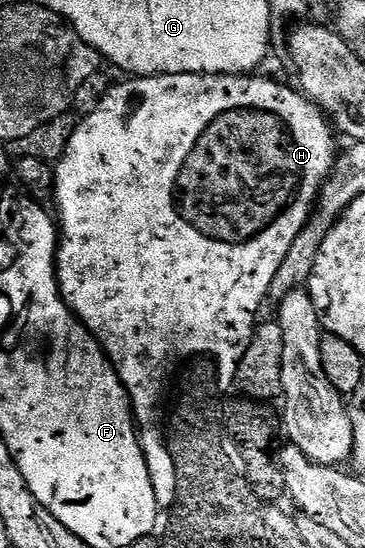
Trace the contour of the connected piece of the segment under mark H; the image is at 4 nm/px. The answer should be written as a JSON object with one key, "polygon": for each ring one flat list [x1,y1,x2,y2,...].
{"polygon":[[165,74,164,76,141,76,138,78,127,78,124,84,108,87,105,98,101,98,101,106,97,106,97,110,93,110,93,114,82,117,76,123,73,130,73,138,69,138,69,146,65,146,65,154,54,165,55,169,55,198,54,207,59,207,59,216,57,212,57,224,61,229,61,239,57,244,57,275,59,277,59,293,62,294,63,300,71,307,75,317,79,319,83,325,89,329,95,336,96,342,106,352,108,360,115,368,115,373,121,378,121,382,125,386,127,396,131,399,131,410,133,419,137,425,139,434,139,445,145,454,145,462,149,466,149,482,153,482,153,498,157,498,157,506,161,510,167,510,179,500,179,468,173,466,173,458,171,452,167,448,165,439,165,428,161,423,159,425,159,403,163,400,163,391,167,388,167,379,171,376,171,371,178,366,179,360,183,360,186,356,195,356,198,352,208,352,211,356,219,359,217,363,217,375,224,385,234,385,235,375,237,374,237,366,241,362,241,358,245,354,245,350,249,346,249,342,253,338,257,327,257,319,255,315,259,312,259,307,263,304,263,299,268,299,271,291,271,283,273,282,273,274,277,274,277,269,281,267,281,261,285,258,285,254,289,254,289,246,293,246,293,238,297,238,297,234,301,234,301,230,307,224,308,218,311,216,311,209,315,206,315,200,319,196,319,191,324,180,331,175,331,169,334,168,337,159,337,147,335,148,335,136,333,125,330,120,324,116,323,111,312,104,302,91,290,88,287,84,278,84,275,80,266,80,260,74,240,74,237,76,218,76,217,74]]}

